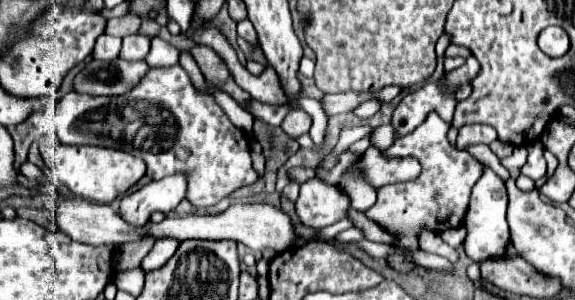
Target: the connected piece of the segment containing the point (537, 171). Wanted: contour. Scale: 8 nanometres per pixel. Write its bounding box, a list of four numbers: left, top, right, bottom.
[522,140,546,182]

